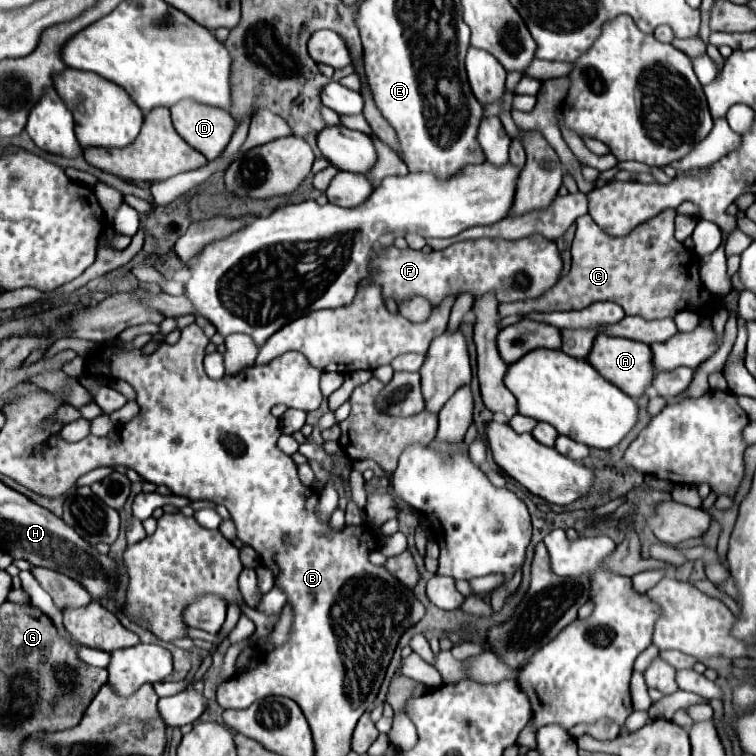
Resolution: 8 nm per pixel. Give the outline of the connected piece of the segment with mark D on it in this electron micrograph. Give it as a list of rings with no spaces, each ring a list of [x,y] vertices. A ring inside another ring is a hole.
[[[179,101],[169,107],[173,127],[177,133],[197,151],[201,151],[207,161],[213,161],[227,147],[235,121],[233,117],[219,107],[201,105],[197,101]]]

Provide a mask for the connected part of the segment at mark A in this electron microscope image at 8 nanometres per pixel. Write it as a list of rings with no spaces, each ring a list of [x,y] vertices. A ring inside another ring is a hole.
[[[599,333],[595,337],[595,345],[591,347],[591,353],[587,361],[613,385],[617,385],[623,393],[629,397],[637,399],[639,395],[645,393],[645,387],[653,381],[653,369],[651,369],[651,349],[645,343],[633,341],[633,339],[623,339],[623,337],[609,337]]]

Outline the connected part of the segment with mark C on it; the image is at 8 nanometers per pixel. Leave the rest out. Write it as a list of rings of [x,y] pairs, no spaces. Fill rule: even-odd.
[[[665,209],[637,225],[627,237],[609,237],[591,217],[579,217],[571,245],[571,271],[547,295],[535,301],[501,303],[497,309],[499,317],[531,311],[585,309],[599,299],[615,301],[627,315],[639,315],[643,319],[675,317],[679,311],[695,311],[703,317],[715,315],[717,299],[699,279],[700,259],[674,237],[675,215],[675,209]]]

